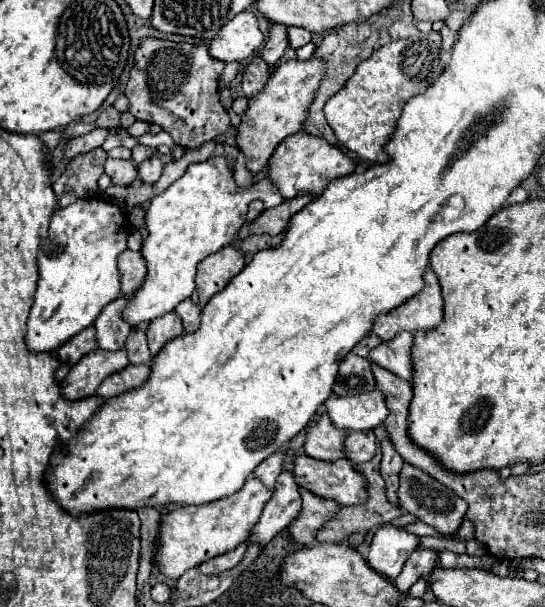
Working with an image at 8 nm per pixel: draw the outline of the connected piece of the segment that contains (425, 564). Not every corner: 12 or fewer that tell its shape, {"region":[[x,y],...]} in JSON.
{"region":[[416,549],[396,577],[396,587],[408,591],[430,575],[438,553]]}

